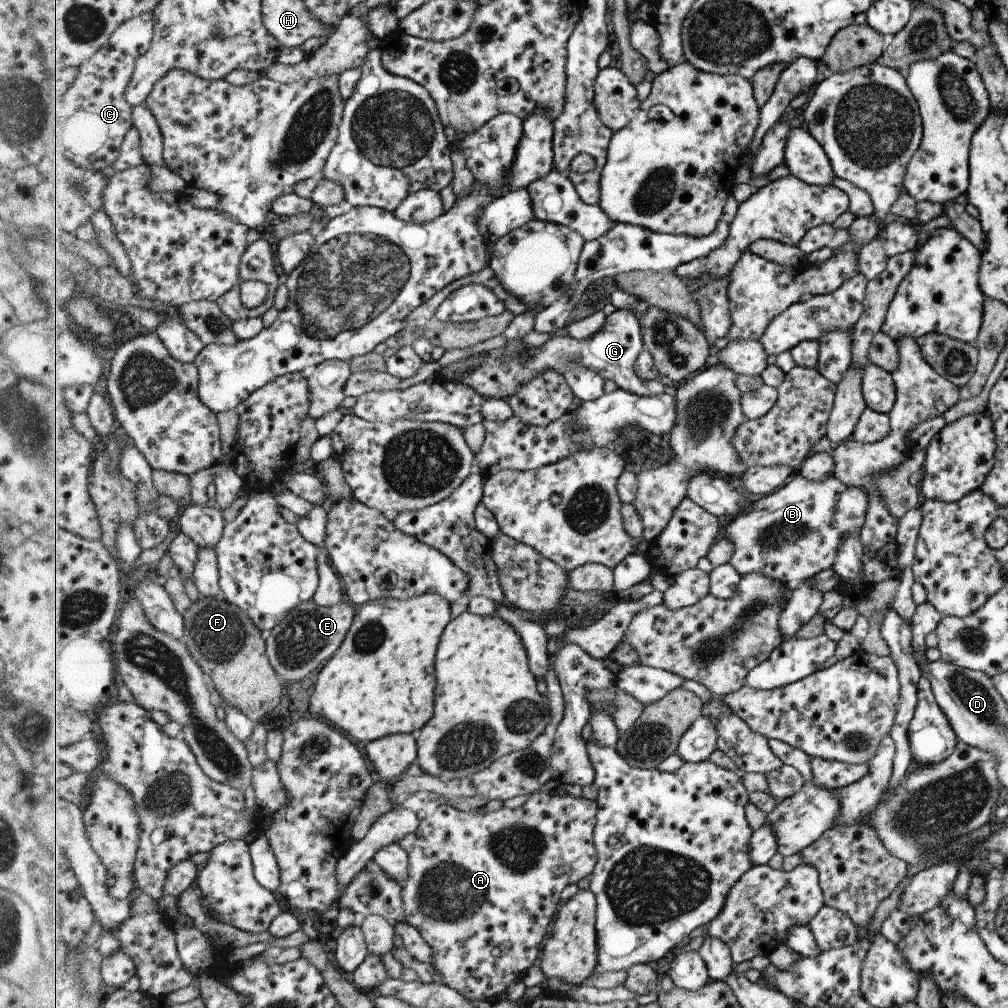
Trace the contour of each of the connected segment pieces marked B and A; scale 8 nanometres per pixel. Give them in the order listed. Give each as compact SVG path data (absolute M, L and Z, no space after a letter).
M797 473L785 486L756 501L751 512L729 520L724 533L735 546L735 554L729 562L740 576L748 576L751 572L764 573L787 585L813 579L814 575L832 567L841 540L861 529L867 511L868 493L863 488L843 485L833 476L829 476L825 482L813 482Z
M538 791L530 796L524 806L517 809L504 807L496 812L470 812L461 811L447 803L437 807L435 812L421 820L421 826L417 832L407 834L400 844L407 850L410 857L409 878L403 884L403 903L405 904L406 922L417 928L425 941L433 948L433 965L442 975L443 985L457 990L468 1000L498 1000L501 995L512 987L514 983L523 979L527 970L535 964L551 920L556 918L559 906L562 903L561 894L570 884L579 884L583 878L592 876L599 860L598 851L594 844L598 812L600 806L597 800L588 800L583 796L575 797L567 794L550 794Z

